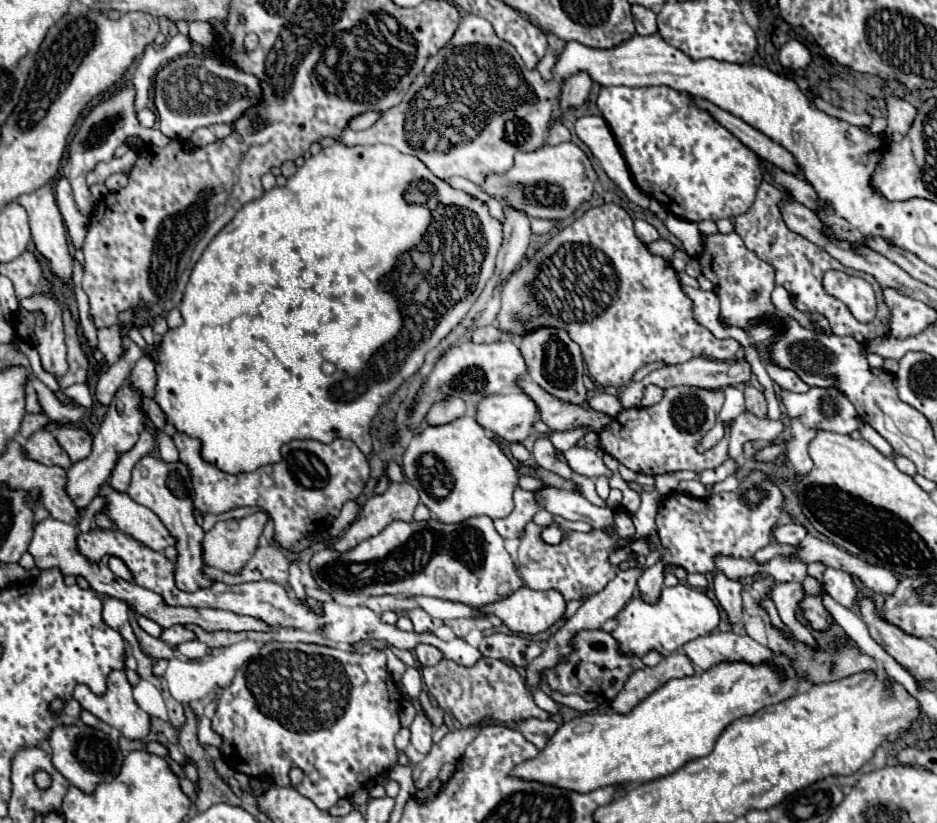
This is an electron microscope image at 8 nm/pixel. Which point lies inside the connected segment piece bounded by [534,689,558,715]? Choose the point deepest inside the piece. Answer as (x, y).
(541, 699)

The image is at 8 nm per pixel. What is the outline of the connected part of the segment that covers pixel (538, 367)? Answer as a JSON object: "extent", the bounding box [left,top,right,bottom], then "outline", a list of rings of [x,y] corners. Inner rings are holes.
{"extent":[518,327,586,405],"outline":[[[538,327],[538,331],[532,331],[530,335],[522,335],[522,339],[518,339],[518,345],[528,365],[528,377],[534,383],[538,383],[542,389],[546,389],[550,395],[562,401],[576,405],[586,403],[586,389],[582,383],[584,361],[580,347],[568,337],[568,331],[556,327]]]}

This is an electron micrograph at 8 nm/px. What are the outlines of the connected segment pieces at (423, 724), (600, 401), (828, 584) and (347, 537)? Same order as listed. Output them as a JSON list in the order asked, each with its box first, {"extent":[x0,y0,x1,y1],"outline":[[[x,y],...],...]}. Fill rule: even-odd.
[{"extent":[410,713,432,753],"outline":[[[418,713],[410,725],[410,731],[412,731],[412,737],[410,737],[410,743],[416,747],[416,751],[420,753],[428,753],[430,747],[432,747],[432,723],[426,715]]]},{"extent":[588,393,622,417],"outline":[[[598,393],[594,397],[588,399],[588,405],[594,407],[596,411],[602,411],[602,413],[608,413],[610,417],[616,417],[620,411],[622,411],[622,403],[616,395],[608,395],[608,393]]]},{"extent":[822,567,858,609],"outline":[[[828,567],[826,575],[822,577],[822,585],[824,585],[824,591],[834,601],[838,601],[840,605],[844,605],[848,609],[852,609],[852,603],[858,599],[858,591],[852,583],[852,577],[840,569]]]},{"extent":[334,481,420,551],"outline":[[[402,481],[402,483],[390,483],[388,489],[380,495],[374,495],[366,501],[362,507],[360,519],[350,525],[350,529],[336,539],[334,549],[336,551],[348,551],[356,547],[360,541],[378,535],[386,525],[392,521],[414,521],[414,509],[420,503],[418,491]]]}]

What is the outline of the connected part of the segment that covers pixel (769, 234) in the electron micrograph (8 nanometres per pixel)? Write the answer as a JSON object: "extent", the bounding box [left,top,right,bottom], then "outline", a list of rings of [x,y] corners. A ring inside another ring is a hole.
{"extent":[734,183,890,343],"outline":[[[762,183],[760,185],[758,195],[756,195],[756,201],[750,207],[750,211],[746,211],[744,215],[738,215],[734,219],[736,233],[742,237],[744,245],[750,251],[754,251],[762,261],[766,261],[766,263],[770,263],[774,267],[774,271],[776,271],[776,279],[774,279],[776,285],[782,285],[788,293],[796,295],[794,307],[800,309],[800,311],[804,311],[804,313],[810,313],[810,311],[822,313],[830,321],[830,327],[832,327],[834,335],[850,335],[858,343],[868,343],[870,339],[886,337],[888,335],[888,327],[890,327],[890,309],[886,307],[886,303],[882,299],[882,289],[880,289],[878,281],[872,275],[868,275],[868,273],[862,273],[862,271],[844,267],[840,261],[836,261],[830,253],[826,253],[818,245],[810,243],[808,239],[804,239],[798,233],[792,233],[784,225],[782,213],[780,213],[780,207],[778,207],[778,203],[784,201],[784,199],[792,199],[792,195],[788,191],[782,191],[782,189],[774,187],[774,185],[770,185],[770,183]],[[830,269],[840,269],[840,271],[844,271],[848,275],[858,275],[858,277],[866,279],[874,287],[876,299],[878,299],[878,315],[876,315],[874,321],[870,321],[866,325],[860,323],[860,321],[856,321],[854,315],[850,313],[850,309],[840,299],[834,299],[830,293],[824,291],[822,277]]]}

